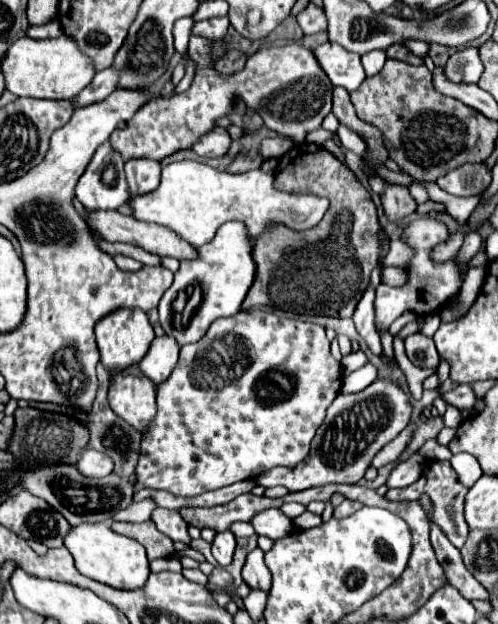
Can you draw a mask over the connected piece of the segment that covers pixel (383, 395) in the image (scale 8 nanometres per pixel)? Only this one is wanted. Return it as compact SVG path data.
M377 379L359 393L339 393L329 405L327 417L311 441L309 457L303 463L297 463L293 469L277 467L259 475L255 481L263 487L283 485L289 491L301 491L325 483L357 483L365 475L375 453L407 427L409 417L409 397L391 381Z

